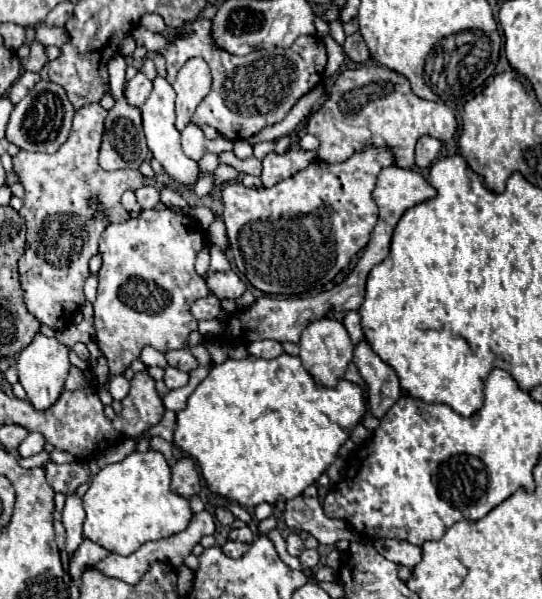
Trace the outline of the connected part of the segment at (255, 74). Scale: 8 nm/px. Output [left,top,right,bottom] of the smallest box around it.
[162,19,326,141]

